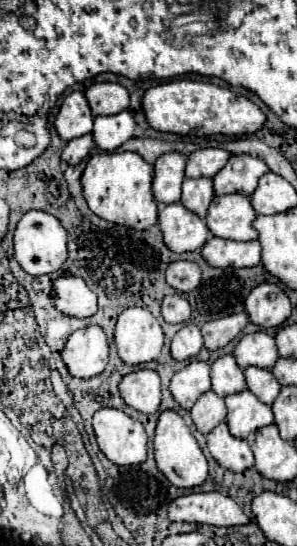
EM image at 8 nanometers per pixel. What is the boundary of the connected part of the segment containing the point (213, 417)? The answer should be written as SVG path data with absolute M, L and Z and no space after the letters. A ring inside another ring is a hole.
M213 391L203 393L191 409L191 419L193 419L195 427L205 435L209 431L213 431L219 423L223 423L225 415L227 415L227 407L225 407L223 399L219 395L215 395Z

